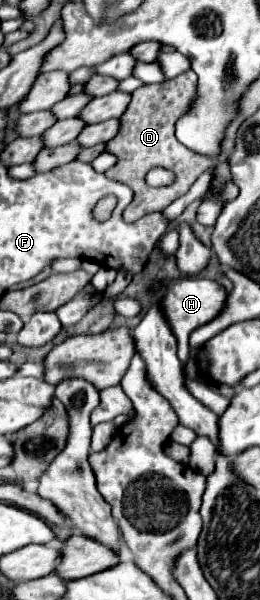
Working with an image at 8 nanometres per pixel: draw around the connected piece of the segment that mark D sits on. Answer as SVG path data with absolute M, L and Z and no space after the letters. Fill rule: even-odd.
M188 70L168 82L140 86L138 90L132 92L132 100L126 106L124 114L120 116L118 134L106 142L106 152L114 154L118 158L116 166L106 170L106 176L112 180L120 180L134 190L134 200L130 202L130 206L124 212L126 222L134 222L150 212L164 210L170 202L174 202L176 198L186 194L204 170L208 170L212 166L226 164L226 160L232 152L232 138L230 136L224 136L222 154L218 154L218 156L204 156L204 154L192 152L184 144L180 144L178 138L174 136L174 124L178 122L178 118L182 118L190 110L190 106L196 98L196 92L198 92L198 82L194 76L194 70ZM158 166L174 172L176 180L172 184L160 186L160 188L148 186L146 174Z

